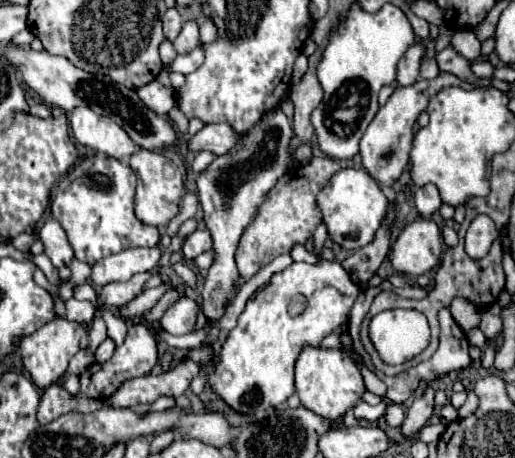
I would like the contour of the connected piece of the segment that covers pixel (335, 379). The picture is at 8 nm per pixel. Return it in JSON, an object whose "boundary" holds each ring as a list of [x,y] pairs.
{"boundary":[[[304,347],[296,361],[296,393],[302,405],[324,419],[338,419],[354,409],[362,399],[366,387],[358,365],[342,349]]]}

